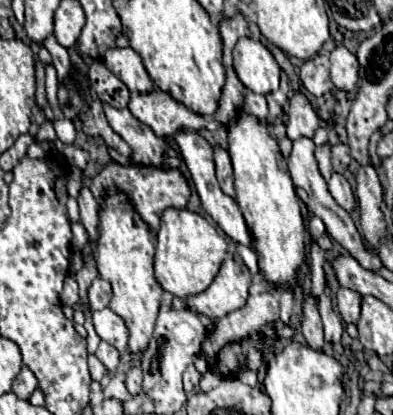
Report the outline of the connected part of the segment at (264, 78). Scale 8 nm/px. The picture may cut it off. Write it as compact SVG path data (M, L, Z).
M252 37L240 39L234 51L234 67L240 81L254 93L272 93L278 89L280 67L272 53Z

